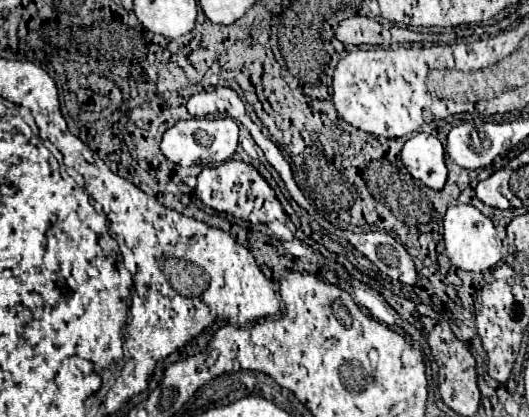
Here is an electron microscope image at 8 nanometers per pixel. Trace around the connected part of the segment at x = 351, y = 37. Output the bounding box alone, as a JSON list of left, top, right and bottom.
[337,17,383,45]

